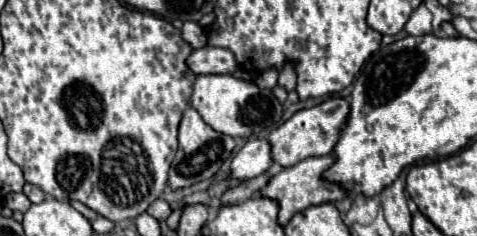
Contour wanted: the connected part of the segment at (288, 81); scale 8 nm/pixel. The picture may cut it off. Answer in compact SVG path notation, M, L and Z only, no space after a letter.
M287 64L287 66L281 70L281 74L279 74L279 84L281 84L287 92L295 90L295 86L297 86L297 78L295 78L295 70L293 70L291 64Z

